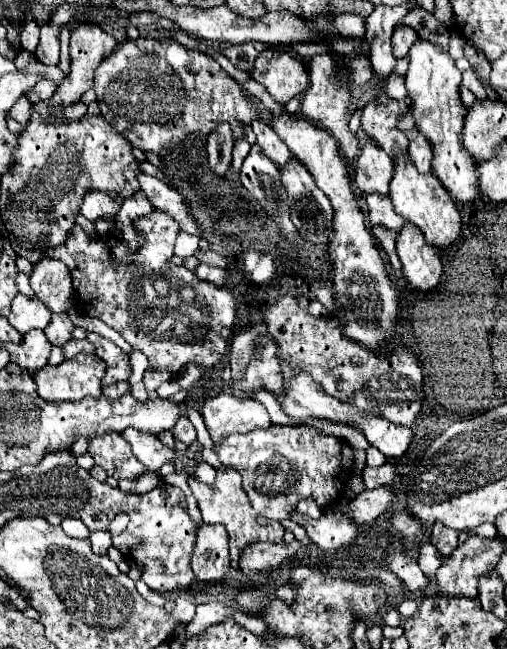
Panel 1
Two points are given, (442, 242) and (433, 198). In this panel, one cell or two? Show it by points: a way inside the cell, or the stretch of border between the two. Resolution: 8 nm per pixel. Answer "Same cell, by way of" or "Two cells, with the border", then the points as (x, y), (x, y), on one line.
Same cell, by way of (430, 221)

